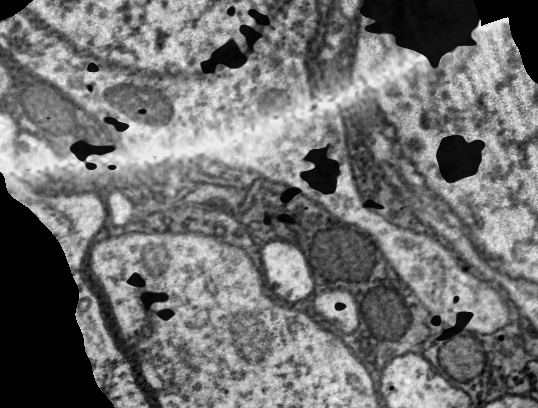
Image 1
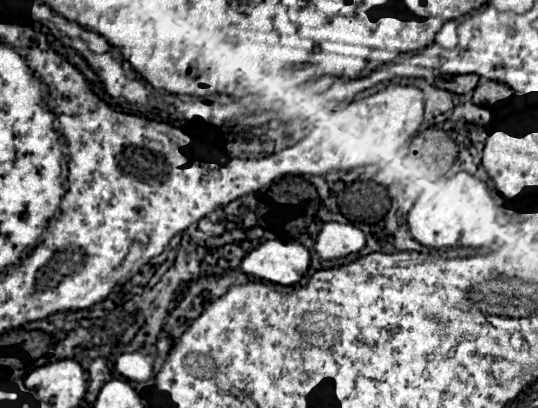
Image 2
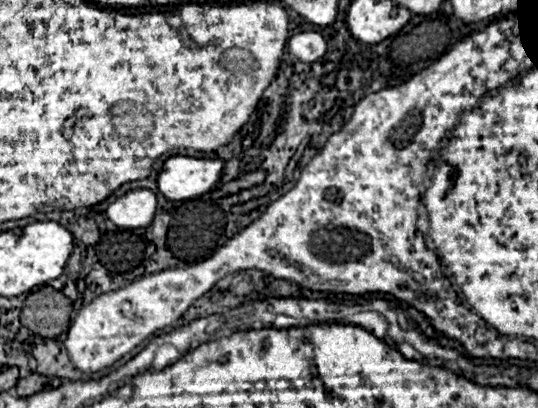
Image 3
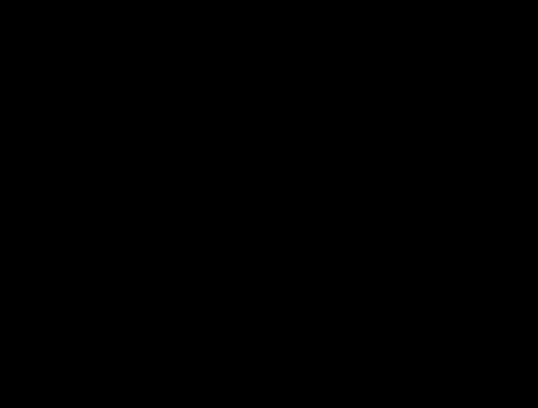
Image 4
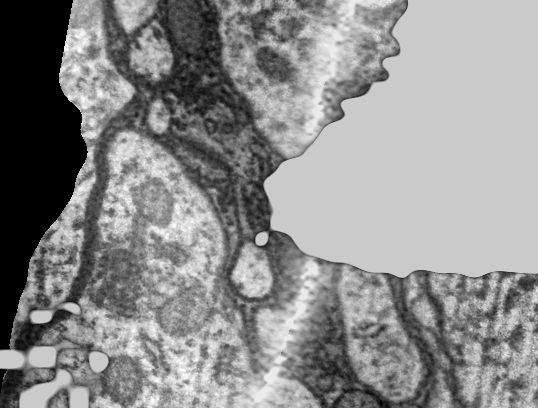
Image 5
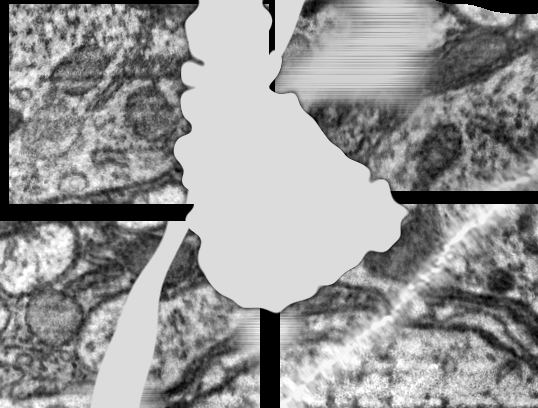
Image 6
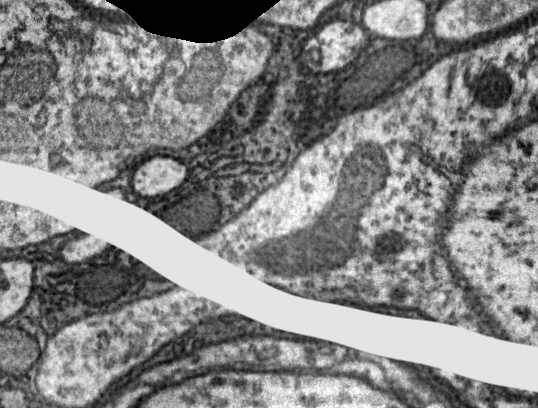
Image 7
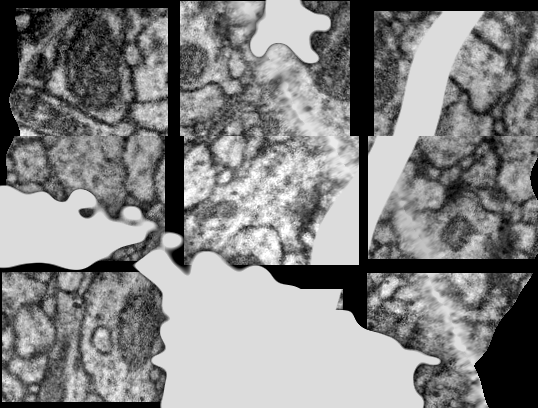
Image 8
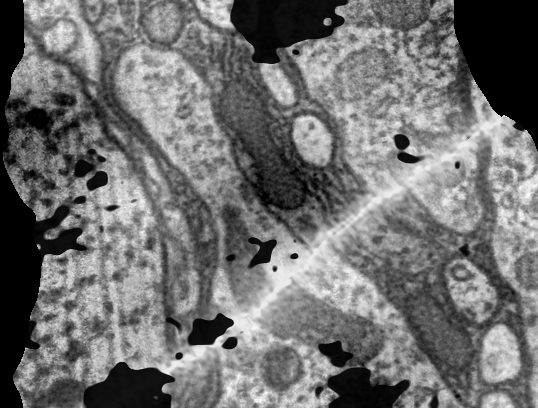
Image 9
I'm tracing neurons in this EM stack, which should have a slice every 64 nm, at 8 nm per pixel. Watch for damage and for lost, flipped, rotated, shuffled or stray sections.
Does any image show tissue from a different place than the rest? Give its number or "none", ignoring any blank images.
8

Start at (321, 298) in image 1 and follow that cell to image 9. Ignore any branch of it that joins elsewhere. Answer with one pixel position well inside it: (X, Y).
(270, 73)

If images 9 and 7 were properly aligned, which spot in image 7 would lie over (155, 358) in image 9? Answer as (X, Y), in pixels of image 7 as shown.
(346, 386)

